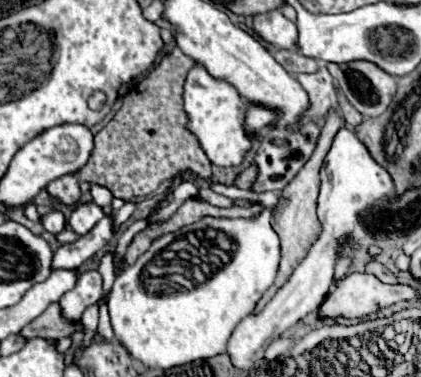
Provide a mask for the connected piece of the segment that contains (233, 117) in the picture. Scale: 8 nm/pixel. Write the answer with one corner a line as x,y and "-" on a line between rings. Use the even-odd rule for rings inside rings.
195,64
183,84
183,110
187,114
187,130
197,138
199,148
207,154
215,166
241,166
245,154
253,148
253,142
243,130
245,102
239,92
225,80
213,78
201,64

